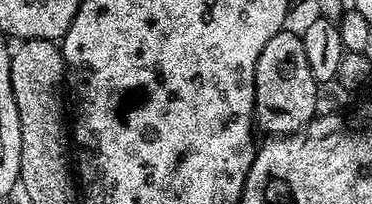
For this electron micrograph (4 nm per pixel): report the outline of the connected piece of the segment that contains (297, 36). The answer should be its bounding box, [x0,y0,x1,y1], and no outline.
[253,27,319,137]

